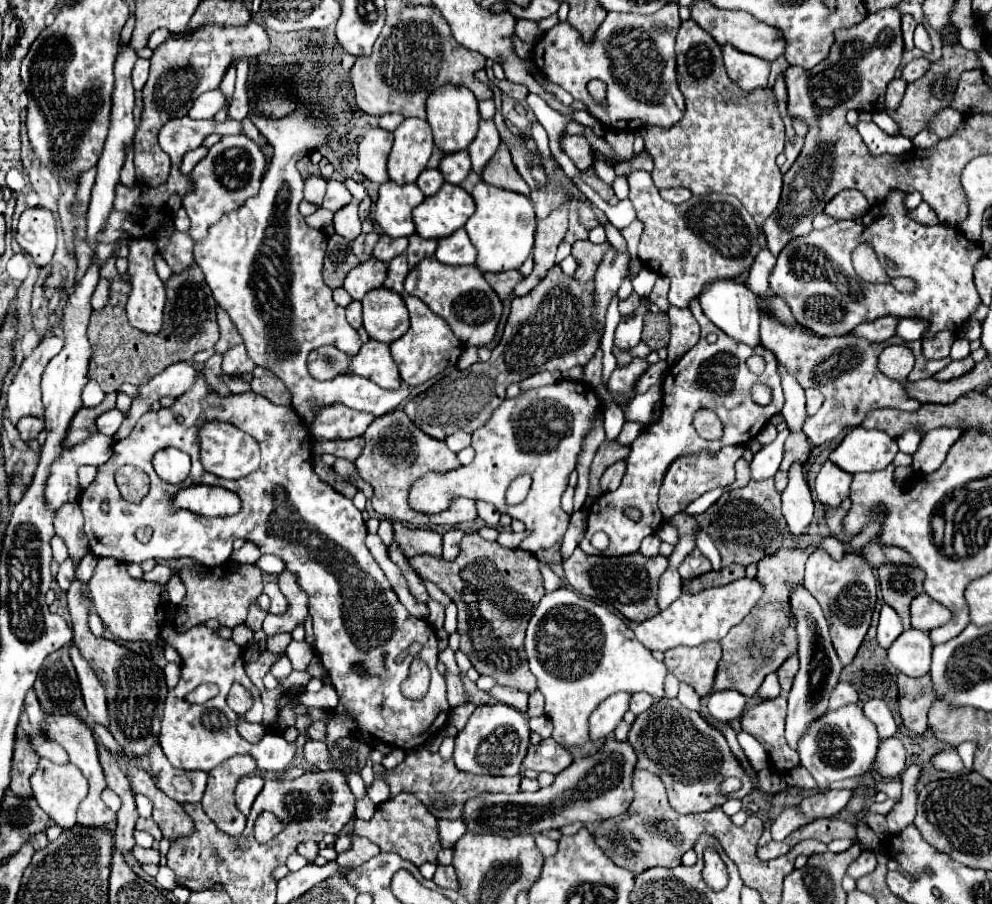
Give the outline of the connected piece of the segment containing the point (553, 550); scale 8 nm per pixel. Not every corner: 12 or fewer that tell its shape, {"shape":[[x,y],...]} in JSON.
{"shape":[[560,545],[536,553],[538,561],[544,565],[554,565],[564,559]]}

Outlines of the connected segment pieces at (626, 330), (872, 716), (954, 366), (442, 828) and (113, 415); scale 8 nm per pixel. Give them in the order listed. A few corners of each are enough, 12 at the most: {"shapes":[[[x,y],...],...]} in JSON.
{"shapes":[[[646,299],[620,319],[614,345],[630,349],[642,333]],[[870,699],[864,715],[880,739],[894,737],[896,721],[882,699]],[[972,357],[952,361],[934,379],[950,381],[974,369]],[[462,819],[438,821],[440,841],[444,849],[466,833]],[[118,409],[98,417],[100,433],[112,437],[124,421]]]}

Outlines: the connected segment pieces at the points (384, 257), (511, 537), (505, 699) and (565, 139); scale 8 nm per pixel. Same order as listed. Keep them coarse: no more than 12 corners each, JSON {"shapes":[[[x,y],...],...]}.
{"shapes":[[[380,235],[374,257],[388,263],[408,247],[406,237]],[[500,531],[496,543],[502,547],[518,547],[529,531]],[[496,685],[492,699],[512,705],[522,713],[528,709],[528,695],[520,689]],[[564,132],[562,151],[580,171],[592,167],[594,155],[584,135]]]}

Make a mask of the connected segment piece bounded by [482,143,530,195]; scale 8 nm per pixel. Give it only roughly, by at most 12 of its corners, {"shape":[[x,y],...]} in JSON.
{"shape":[[506,143],[482,171],[494,187],[530,195],[530,187],[512,165]]}

